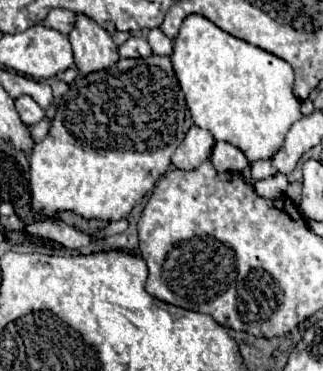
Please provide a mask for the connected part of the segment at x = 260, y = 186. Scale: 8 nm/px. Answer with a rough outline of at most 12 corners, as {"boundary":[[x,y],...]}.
{"boundary":[[287,177],[255,183],[255,193],[265,199],[283,197]]}

